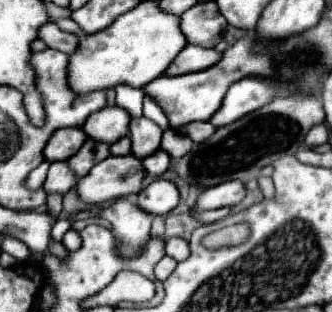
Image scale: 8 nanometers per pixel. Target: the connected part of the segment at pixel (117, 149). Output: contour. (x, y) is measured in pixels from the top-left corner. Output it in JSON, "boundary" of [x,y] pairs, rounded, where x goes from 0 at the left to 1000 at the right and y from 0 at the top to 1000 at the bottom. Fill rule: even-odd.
{"boundary":[[[364,439],[358,452],[346,452],[334,465],[334,497],[389,497],[395,490],[395,446],[389,439]]]}

